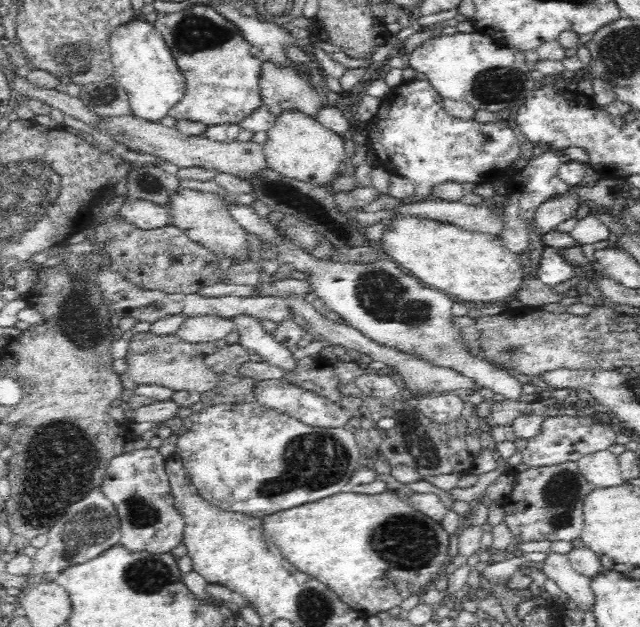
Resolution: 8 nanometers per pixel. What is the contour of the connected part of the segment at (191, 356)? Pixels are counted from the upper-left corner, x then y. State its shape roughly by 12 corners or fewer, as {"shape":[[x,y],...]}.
{"shape":[[136,333],[127,373],[137,385],[204,393],[219,375],[204,364],[224,338],[190,343]]}

